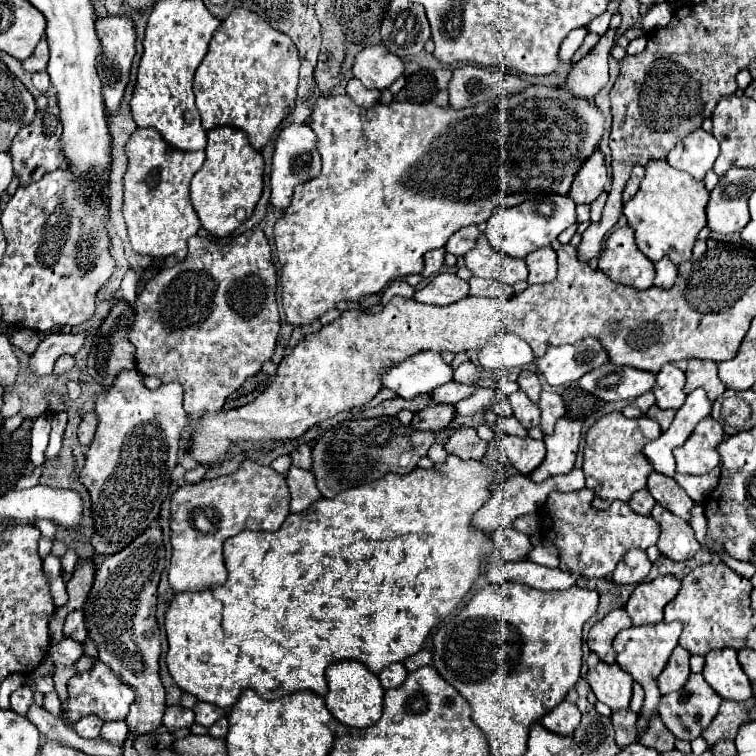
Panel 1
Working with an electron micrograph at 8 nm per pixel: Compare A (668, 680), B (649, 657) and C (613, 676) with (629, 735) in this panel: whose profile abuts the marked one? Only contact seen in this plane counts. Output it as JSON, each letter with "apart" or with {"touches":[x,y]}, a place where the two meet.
{"A":"apart","B":{"touches":[636,723]},"C":{"touches":[620,709]}}

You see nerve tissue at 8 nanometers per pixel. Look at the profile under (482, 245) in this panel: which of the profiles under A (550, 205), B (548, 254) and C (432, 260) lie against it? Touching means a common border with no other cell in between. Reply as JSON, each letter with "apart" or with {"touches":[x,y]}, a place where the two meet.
{"A":{"touches":[499,252]},"B":{"touches":[526,268]},"C":"apart"}

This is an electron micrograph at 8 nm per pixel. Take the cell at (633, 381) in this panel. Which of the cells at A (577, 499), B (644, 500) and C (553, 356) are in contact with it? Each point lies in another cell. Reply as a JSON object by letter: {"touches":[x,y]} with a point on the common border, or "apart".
{"A":"apart","B":"apart","C":{"touches":[591,370]}}

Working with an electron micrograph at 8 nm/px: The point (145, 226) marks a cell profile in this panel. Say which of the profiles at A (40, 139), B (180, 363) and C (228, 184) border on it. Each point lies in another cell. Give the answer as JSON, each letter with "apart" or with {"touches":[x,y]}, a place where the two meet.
{"A":"apart","B":{"touches":[187,250]},"C":{"touches":[189,190]}}

